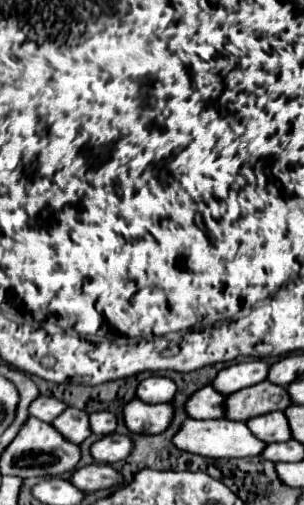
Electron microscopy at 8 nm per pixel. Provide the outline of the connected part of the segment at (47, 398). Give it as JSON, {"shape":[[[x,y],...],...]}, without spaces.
{"shape":[[[40,395],[38,399],[32,401],[30,405],[30,415],[46,421],[46,423],[52,423],[54,417],[58,417],[58,413],[62,413],[62,409],[68,409],[68,405],[52,395]]]}

